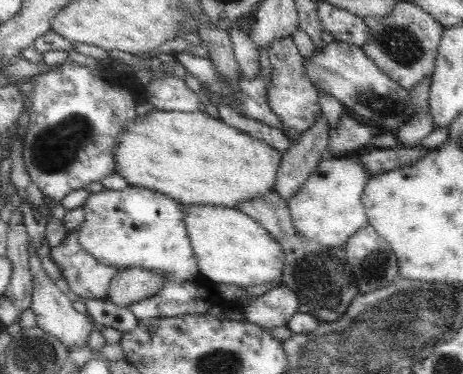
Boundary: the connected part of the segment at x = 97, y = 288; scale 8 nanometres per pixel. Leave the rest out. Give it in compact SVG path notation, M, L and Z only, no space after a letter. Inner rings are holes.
M78 227L67 233L58 246L51 247L48 254L73 293L80 297L107 298L112 277L119 269L101 265L79 245Z

